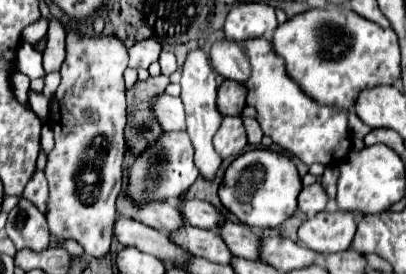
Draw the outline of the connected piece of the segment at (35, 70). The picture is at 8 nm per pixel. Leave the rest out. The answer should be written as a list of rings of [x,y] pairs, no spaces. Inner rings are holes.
[[[22,41],[17,50],[17,67],[18,70],[30,79],[46,75],[42,69],[42,55],[32,49],[30,43]]]

